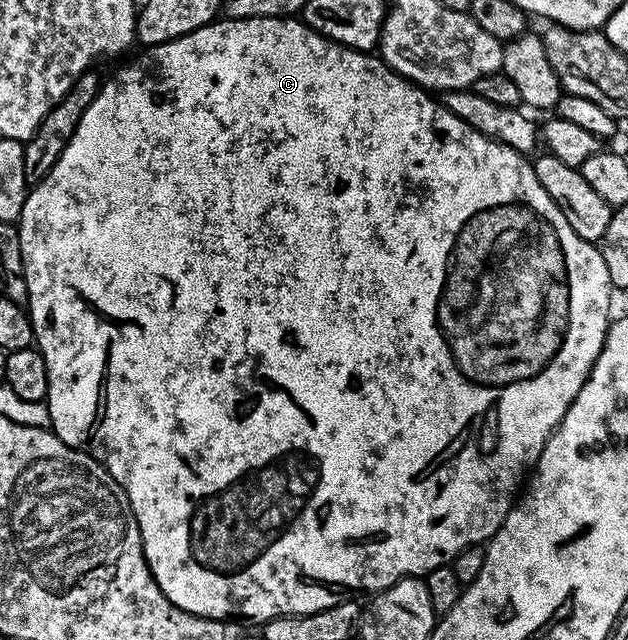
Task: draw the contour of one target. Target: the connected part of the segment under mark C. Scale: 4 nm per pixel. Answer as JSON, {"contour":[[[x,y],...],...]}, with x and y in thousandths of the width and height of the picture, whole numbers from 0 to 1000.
{"contour":[[[463,25],[463,27],[459,27],[459,28],[360,28],[360,30],[358,30],[358,31],[342,31],[342,33],[339,33],[339,34],[333,34],[333,36],[331,36],[331,39],[330,39],[330,41],[320,41],[320,42],[318,42],[318,44],[312,44],[312,50],[299,50],[299,52],[298,52],[298,53],[295,53],[295,55],[293,55],[293,56],[287,56],[287,58],[285,58],[285,59],[282,59],[282,61],[280,61],[280,63],[274,63],[274,64],[272,64],[272,66],[263,66],[263,67],[261,67],[261,69],[255,69],[255,70],[253,70],[253,72],[242,72],[242,73],[237,73],[237,77],[234,77],[234,78],[232,78],[232,80],[231,80],[231,81],[226,81],[226,83],[232,83],[232,84],[226,84],[226,86],[223,86],[223,88],[221,88],[221,91],[220,91],[220,92],[217,92],[217,94],[215,94],[215,97],[207,97],[207,98],[204,98],[204,100],[202,100],[202,103],[201,103],[201,105],[197,105],[197,106],[196,106],[196,109],[188,109],[188,111],[185,111],[185,113],[183,113],[183,116],[182,116],[182,117],[178,117],[178,119],[177,119],[177,122],[175,122],[175,128],[169,128],[169,127],[164,127],[164,128],[162,128],[162,130],[161,130],[161,133],[158,133],[158,138],[156,138],[156,148],[154,148],[154,150],[153,150],[153,152],[150,152],[150,155],[148,155],[148,156],[146,156],[146,163],[140,163],[140,175],[134,175],[134,181],[127,181],[127,194],[121,194],[121,206],[119,206],[119,208],[118,208],[118,211],[116,211],[116,213],[115,213],[115,219],[108,219],[108,231],[102,231],[102,238],[100,238],[100,239],[99,239],[99,242],[97,242],[97,244],[96,244],[96,250],[89,250],[89,256],[88,256],[88,258],[86,258],[86,261],[84,261],[84,263],[83,263],[83,269],[76,269],[76,275],[70,275],[70,281],[68,281],[68,283],[67,283],[67,284],[56,284],[56,286],[53,286],[53,289],[49,289],[49,291],[48,291],[48,292],[46,292],[46,297],[45,297],[45,302],[43,302],[43,305],[41,305],[41,311],[40,311],[40,313],[38,313],[38,325],[37,325],[37,327],[35,327],[35,334],[33,334],[33,338],[32,338],[32,339],[29,339],[29,345],[27,345],[27,348],[25,348],[25,352],[27,352],[27,356],[29,356],[29,367],[30,367],[30,369],[32,369],[32,394],[33,394],[33,395],[35,395],[35,405],[37,405],[37,406],[38,406],[38,419],[37,419],[37,420],[35,420],[35,425],[37,425],[37,428],[40,428],[40,430],[41,430],[41,442],[43,442],[43,444],[45,444],[45,463],[43,463],[43,464],[41,464],[41,472],[43,472],[43,473],[45,473],[45,489],[46,489],[46,492],[48,492],[48,505],[49,505],[49,506],[51,506],[51,513],[53,513],[53,514],[54,514],[54,533],[56,533],[56,536],[57,536],[57,544],[59,544],[59,545],[61,545],[61,548],[62,548],[62,550],[64,550],[64,552],[65,552],[65,553],[67,553],[67,555],[68,555],[68,556],[70,556],[70,569],[72,569],[72,570],[73,570],[73,573],[75,573],[75,575],[76,575],[76,613],[75,613],[75,614],[73,614],[73,620],[72,620],[72,623],[70,623],[70,627],[72,627],[72,631],[73,631],[73,634],[75,634],[75,638],[78,638],[78,641],[80,641],[80,666],[81,666],[81,667],[83,667],[83,670],[84,670],[84,673],[86,673],[86,677],[88,677],[88,678],[91,678],[91,681],[92,681],[92,684],[94,684],[94,688],[97,688],[97,689],[99,689],[99,691],[100,691],[100,692],[102,692],[102,694],[108,694],[108,695],[110,695],[110,697],[113,697],[113,698],[115,698],[115,700],[121,700],[121,702],[123,702],[123,703],[132,703],[132,705],[134,705],[134,708],[135,708],[135,709],[143,709],[143,711],[145,711],[145,713],[146,713],[146,714],[150,714],[150,716],[151,716],[151,717],[153,717],[153,720],[156,720],[156,722],[158,722],[158,723],[159,723],[159,727],[162,727],[162,728],[164,728],[164,730],[166,730],[166,731],[167,731],[167,734],[169,734],[169,736],[172,736],[172,739],[175,739],[175,741],[177,741],[177,742],[178,742],[178,744],[180,744],[180,747],[183,747],[183,748],[185,748],[185,752],[188,752],[188,753],[189,753],[189,756],[193,756],[193,759],[194,759],[194,761],[196,761],[196,763],[197,763],[197,769],[199,769],[199,770],[201,770],[201,773],[202,773],[202,775],[204,775],[204,781],[205,781],[205,783],[207,783],[207,792],[209,792],[209,794],[210,794],[210,800],[212,800],[212,802],[213,802],[213,805],[215,805],[215,806],[217,806],[217,813],[218,813],[218,814],[220,814],[220,823],[221,823],[221,825],[223,825],[223,831],[225,831],[225,833],[226,833],[226,861],[228,861],[228,863],[229,863],[229,869],[231,869],[231,870],[232,870],[232,880],[234,880],[234,881],[236,881],[236,888],[237,888],[237,889],[239,889],[239,892],[240,892],[240,894],[242,894],[242,900],[244,900],[244,902],[245,902],[245,905],[247,905],[247,906],[248,906],[248,913],[250,913],[250,914],[252,914],[252,917],[253,917],[253,919],[255,919],[255,925],[261,925],[261,931],[268,931],[268,938],[274,938],[274,944],[280,944],[280,945],[282,945],[282,947],[283,947],[283,948],[285,948],[285,950],[287,950],[287,952],[290,952],[290,953],[298,953],[298,955],[299,955],[299,956],[301,956],[301,958],[303,958],[303,959],[315,959],[315,961],[318,961],[318,964],[322,964],[322,966],[346,966],[346,967],[349,967],[349,969],[368,969],[368,967],[366,967],[366,966],[400,966],[400,969],[401,969],[401,970],[404,970],[404,972],[406,972],[406,975],[416,975],[416,973],[420,973],[420,972],[425,972],[425,970],[427,970],[427,969],[433,969],[433,967],[435,967],[435,966],[444,966],[444,964],[446,964],[446,963],[447,963],[447,961],[449,961],[449,959],[502,959],[502,958],[503,958],[503,956],[510,956],[510,955],[511,955],[511,953],[521,953],[521,952],[522,952],[522,950],[529,950],[529,948],[530,948],[530,947],[533,947],[533,945],[535,945],[535,944],[541,944],[541,942],[543,942],[543,941],[549,941],[549,939],[553,939],[553,936],[556,936],[556,934],[557,934],[557,933],[559,933],[559,930],[562,930],[562,928],[557,928],[557,927],[561,927],[561,925],[562,925],[562,922],[589,922],[589,923],[588,923],[588,925],[600,925],[600,923],[605,923],[605,922],[616,922],[616,920],[618,920],[618,917],[621,917],[621,916],[623,916],[623,914],[624,914],[624,913],[631,913],[631,911],[632,911],[632,909],[634,909],[634,905],[637,905],[637,903],[656,903],[656,902],[661,902],[661,900],[677,900],[677,898],[678,898],[678,897],[680,897],[680,895],[682,895],[682,894],[683,894],[683,891],[686,891],[686,889],[688,889],[688,888],[694,888],[694,886],[696,886],[696,884],[709,884],[709,883],[712,883],[712,881],[717,881],[717,880],[721,880],[721,875],[723,875],[723,872],[725,872],[725,869],[728,869],[728,866],[731,866],[731,864],[732,864],[732,863],[734,863],[734,859],[736,859],[736,858],[737,858],[737,856],[739,856],[739,855],[740,855],[740,853],[760,853],[760,852],[763,852],[763,850],[768,850],[768,848],[772,848],[772,847],[774,847],[774,845],[775,845],[775,844],[779,844],[779,842],[782,842],[782,841],[785,841],[785,839],[787,839],[787,834],[788,834],[788,833],[790,833],[790,830],[793,830],[793,827],[796,827],[796,823],[798,823],[798,822],[799,822],[799,816],[801,816],[801,813],[804,813],[804,809],[806,809],[806,808],[807,808],[807,806],[809,806],[809,800],[811,800],[811,798],[812,798],[812,794],[814,794],[814,791],[817,791],[817,789],[818,789],[818,786],[820,786],[820,783],[822,783],[822,773],[823,773],[823,772],[825,772],[825,770],[826,770],[826,766],[828,766],[828,761],[830,761],[830,759],[831,759],[831,758],[833,758],[833,753],[834,753],[834,742],[836,742],[836,741],[838,741],[838,739],[839,739],[839,734],[841,734],[841,731],[844,731],[844,730],[849,730],[849,727],[850,727],[850,723],[852,723],[852,722],[855,722],[855,720],[857,720],[857,714],[858,714],[858,713],[860,713],[860,706],[861,706],[861,705],[863,705],[863,702],[865,702],[865,700],[866,700],[866,694],[868,694],[868,692],[869,692],[869,691],[871,691],[871,688],[874,688],[874,686],[876,686],[876,680],[877,680],[877,678],[881,678],[881,677],[882,677],[882,672],[884,672],[884,669],[885,669],[885,667],[889,667],[889,664],[890,664],[890,663],[892,663],[892,656],[893,656],[893,655],[895,655],[895,652],[896,652],[896,650],[898,650],[898,648],[901,648],[901,645],[903,645],[903,644],[904,644],[904,638],[906,638],[906,636],[908,636],[908,633],[909,633],[909,631],[911,631],[911,625],[917,625],[917,619],[919,619],[919,617],[920,617],[920,614],[922,614],[922,613],[924,613],[924,606],[925,606],[925,605],[927,605],[927,603],[928,603],[928,600],[930,600],[930,598],[933,598],[933,594],[935,594],[935,591],[938,591],[938,589],[939,589],[939,578],[941,578],[941,577],[943,577],[943,575],[944,575],[944,572],[946,572],[946,566],[947,566],[947,564],[949,564],[949,561],[951,561],[951,559],[952,559],[952,558],[954,558],[954,556],[955,556],[955,550],[957,550],[957,548],[959,548],[959,539],[960,539],[960,538],[962,538],[962,531],[963,531],[963,530],[965,530],[965,519],[967,519],[967,516],[970,516],[970,513],[971,513],[971,506],[973,506],[973,503],[971,503],[971,500],[970,500],[970,497],[968,497],[968,469],[970,469],[970,456],[971,456],[971,453],[973,453],[973,444],[971,444],[971,433],[970,433],[970,431],[968,431],[968,413],[962,413],[962,400],[960,400],[960,398],[959,398],[959,394],[957,394],[957,389],[954,389],[954,386],[952,386],[952,384],[951,384],[951,383],[947,383],[947,380],[943,380],[943,378],[933,378],[933,377],[932,377],[932,375],[930,375],[930,373],[928,373],[928,372],[925,372],[925,370],[924,370],[924,369],[917,369],[917,363],[911,363],[911,350],[904,350],[904,344],[898,344],[898,331],[892,331],[892,325],[885,325],[885,319],[884,319],[884,317],[882,317],[882,314],[881,314],[881,313],[879,313],[879,306],[873,306],[873,300],[866,300],[866,292],[863,292],[863,291],[861,291],[861,289],[860,289],[860,281],[854,281],[854,269],[852,269],[852,267],[850,267],[850,263],[849,263],[849,258],[847,258],[847,253],[846,253],[846,248],[844,248],[844,247],[842,247],[842,245],[838,245],[838,244],[833,244],[833,242],[828,242],[828,241],[823,241],[823,238],[822,238],[822,236],[818,236],[818,234],[817,234],[817,233],[815,233],[815,231],[809,231],[809,230],[807,230],[807,228],[806,228],[806,227],[803,227],[803,225],[801,225],[801,223],[799,223],[799,222],[785,222],[785,219],[782,219],[782,216],[779,216],[779,214],[777,214],[777,213],[771,213],[771,211],[769,211],[769,209],[766,209],[766,208],[764,208],[764,206],[758,206],[758,200],[752,200],[752,198],[750,198],[750,197],[748,197],[748,195],[747,195],[747,194],[744,194],[744,192],[742,192],[742,191],[740,191],[740,189],[739,189],[739,188],[732,188],[732,181],[720,181],[720,175],[713,175],[713,173],[712,173],[712,172],[710,172],[710,167],[709,167],[709,166],[705,166],[705,164],[704,164],[704,161],[702,161],[702,158],[699,158],[699,155],[697,155],[697,153],[696,153],[696,152],[691,152],[691,150],[686,150],[686,148],[685,148],[685,147],[683,147],[683,145],[680,145],[680,142],[677,142],[677,141],[674,141],[674,139],[672,139],[672,136],[669,136],[669,134],[661,134],[661,133],[659,133],[659,130],[656,130],[656,128],[651,128],[651,125],[650,125],[650,123],[646,123],[646,122],[640,122],[640,120],[637,120],[637,117],[634,117],[634,114],[631,114],[631,111],[629,111],[629,109],[624,109],[624,108],[621,108],[621,105],[619,105],[619,103],[616,103],[616,102],[615,102],[615,98],[613,98],[613,97],[610,97],[610,95],[608,95],[608,92],[607,92],[607,89],[602,89],[602,88],[597,88],[597,86],[596,86],[596,84],[594,84],[594,83],[589,83],[589,81],[584,81],[584,80],[581,80],[581,78],[562,78],[562,77],[561,77],[561,75],[554,75],[554,73],[553,73],[553,72],[549,72],[549,70],[548,70],[548,69],[541,69],[541,67],[540,67],[540,66],[530,66],[530,64],[529,64],[529,63],[522,63],[522,61],[521,61],[521,59],[518,59],[518,58],[516,58],[516,56],[510,56],[510,55],[508,55],[508,53],[506,53],[506,52],[503,52],[503,50],[502,50],[502,48],[500,48],[500,47],[498,47],[498,45],[497,45],[497,44],[490,44],[490,42],[489,42],[489,41],[487,41],[487,39],[484,39],[484,38],[482,38],[482,34],[479,34],[479,31],[476,31],[476,30],[475,30],[475,28],[473,28],[473,27],[468,27],[468,25]]]}

